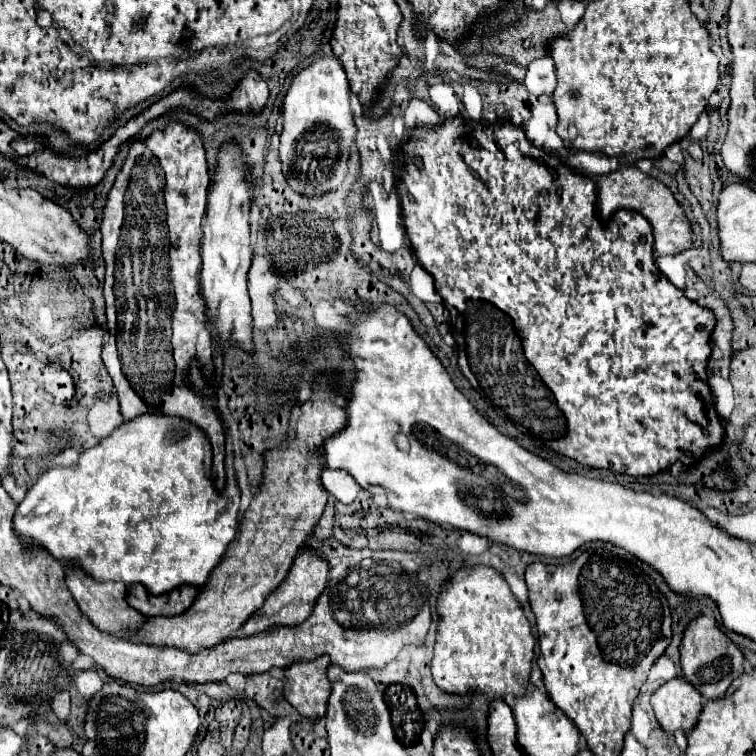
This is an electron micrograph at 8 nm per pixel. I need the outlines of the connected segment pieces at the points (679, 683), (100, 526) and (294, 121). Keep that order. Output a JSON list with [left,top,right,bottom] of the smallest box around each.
[[651,678,705,734],[15,414,241,594],[279,56,357,198]]

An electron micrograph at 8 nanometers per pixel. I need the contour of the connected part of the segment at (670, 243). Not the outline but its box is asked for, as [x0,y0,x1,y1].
[595,166,691,254]

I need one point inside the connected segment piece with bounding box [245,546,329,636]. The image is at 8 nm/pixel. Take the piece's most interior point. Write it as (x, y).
(289, 604)

